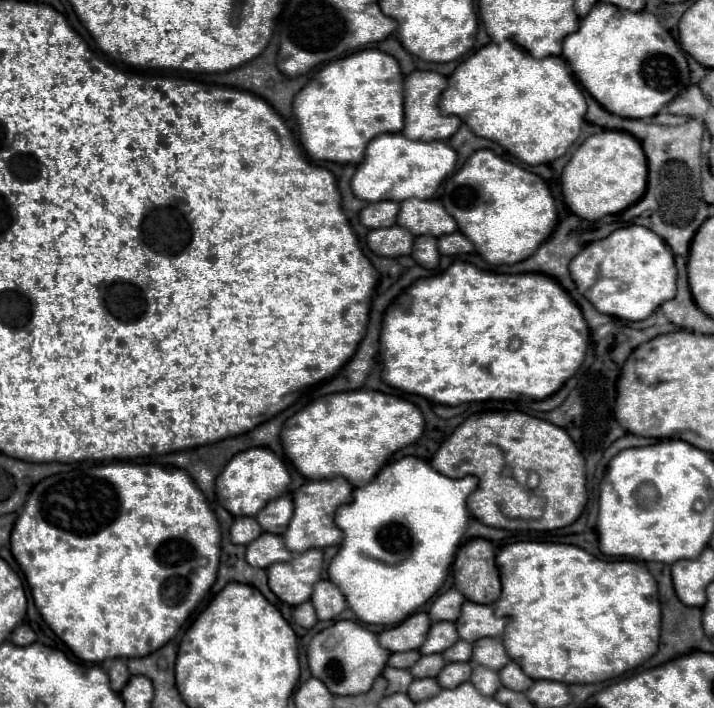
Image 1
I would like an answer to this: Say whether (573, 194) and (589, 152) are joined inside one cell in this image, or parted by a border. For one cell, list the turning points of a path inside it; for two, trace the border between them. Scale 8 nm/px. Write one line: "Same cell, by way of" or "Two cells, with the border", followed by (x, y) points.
Same cell, by way of (570, 188), (585, 177)

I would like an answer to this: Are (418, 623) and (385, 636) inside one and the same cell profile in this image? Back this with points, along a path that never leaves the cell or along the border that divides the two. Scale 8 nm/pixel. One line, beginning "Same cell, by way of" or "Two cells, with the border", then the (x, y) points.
Same cell, by way of (403, 630)

